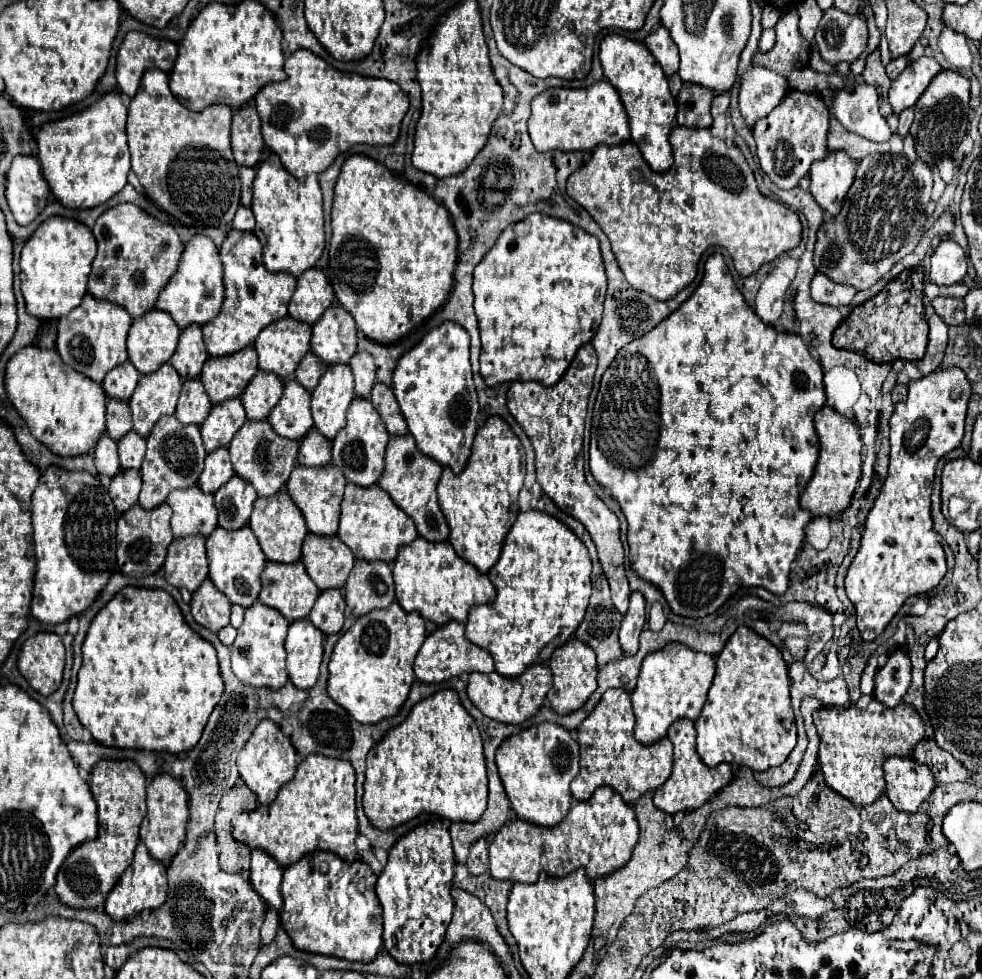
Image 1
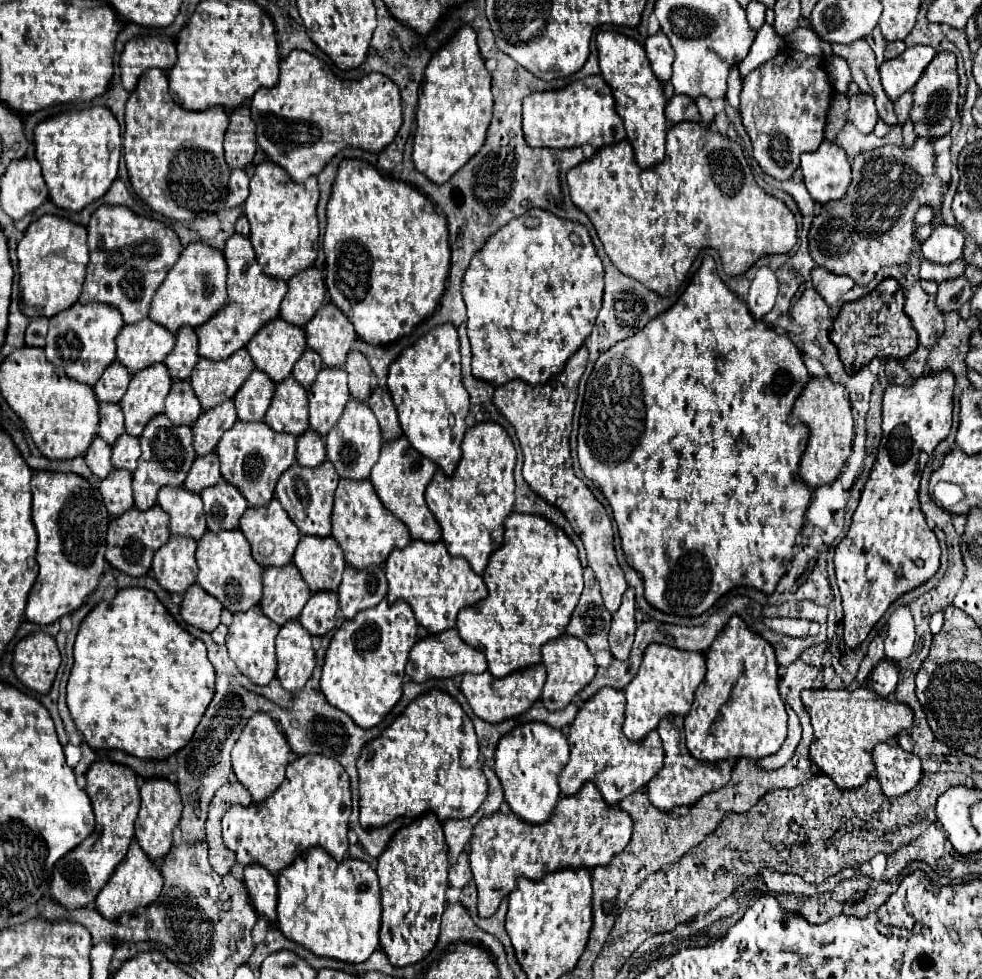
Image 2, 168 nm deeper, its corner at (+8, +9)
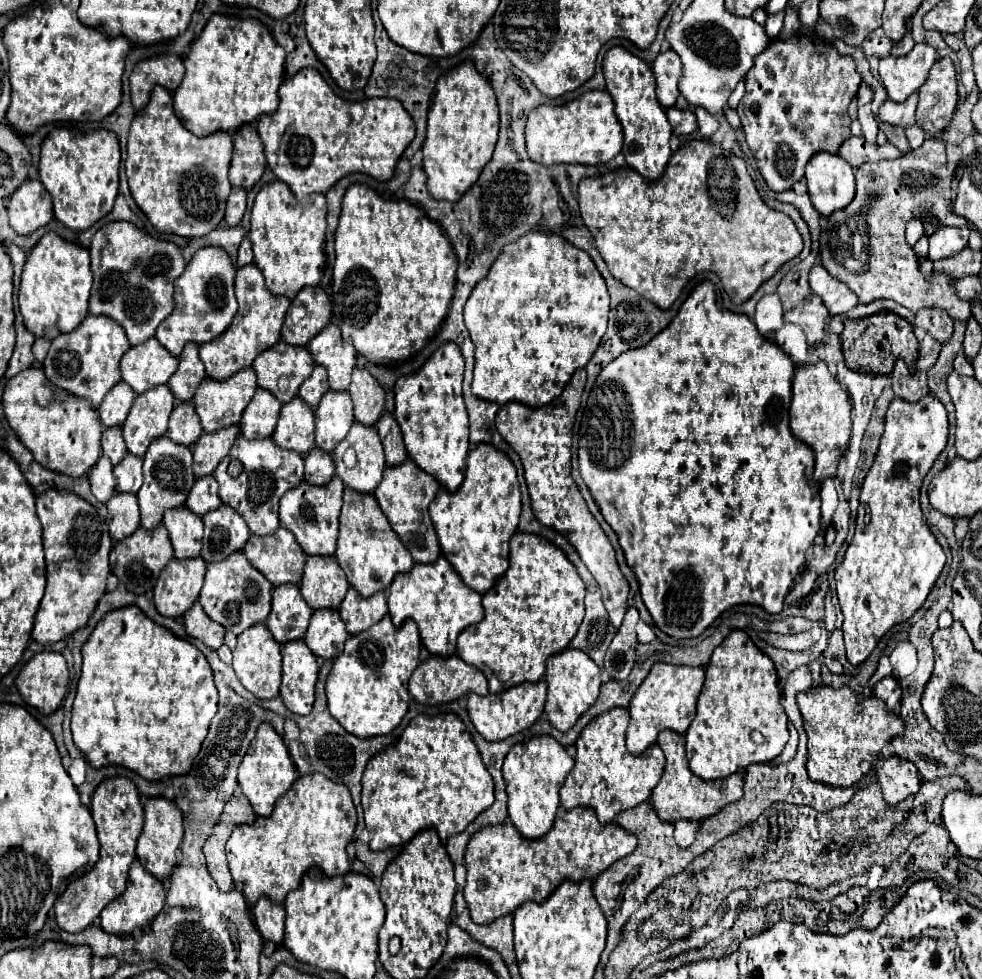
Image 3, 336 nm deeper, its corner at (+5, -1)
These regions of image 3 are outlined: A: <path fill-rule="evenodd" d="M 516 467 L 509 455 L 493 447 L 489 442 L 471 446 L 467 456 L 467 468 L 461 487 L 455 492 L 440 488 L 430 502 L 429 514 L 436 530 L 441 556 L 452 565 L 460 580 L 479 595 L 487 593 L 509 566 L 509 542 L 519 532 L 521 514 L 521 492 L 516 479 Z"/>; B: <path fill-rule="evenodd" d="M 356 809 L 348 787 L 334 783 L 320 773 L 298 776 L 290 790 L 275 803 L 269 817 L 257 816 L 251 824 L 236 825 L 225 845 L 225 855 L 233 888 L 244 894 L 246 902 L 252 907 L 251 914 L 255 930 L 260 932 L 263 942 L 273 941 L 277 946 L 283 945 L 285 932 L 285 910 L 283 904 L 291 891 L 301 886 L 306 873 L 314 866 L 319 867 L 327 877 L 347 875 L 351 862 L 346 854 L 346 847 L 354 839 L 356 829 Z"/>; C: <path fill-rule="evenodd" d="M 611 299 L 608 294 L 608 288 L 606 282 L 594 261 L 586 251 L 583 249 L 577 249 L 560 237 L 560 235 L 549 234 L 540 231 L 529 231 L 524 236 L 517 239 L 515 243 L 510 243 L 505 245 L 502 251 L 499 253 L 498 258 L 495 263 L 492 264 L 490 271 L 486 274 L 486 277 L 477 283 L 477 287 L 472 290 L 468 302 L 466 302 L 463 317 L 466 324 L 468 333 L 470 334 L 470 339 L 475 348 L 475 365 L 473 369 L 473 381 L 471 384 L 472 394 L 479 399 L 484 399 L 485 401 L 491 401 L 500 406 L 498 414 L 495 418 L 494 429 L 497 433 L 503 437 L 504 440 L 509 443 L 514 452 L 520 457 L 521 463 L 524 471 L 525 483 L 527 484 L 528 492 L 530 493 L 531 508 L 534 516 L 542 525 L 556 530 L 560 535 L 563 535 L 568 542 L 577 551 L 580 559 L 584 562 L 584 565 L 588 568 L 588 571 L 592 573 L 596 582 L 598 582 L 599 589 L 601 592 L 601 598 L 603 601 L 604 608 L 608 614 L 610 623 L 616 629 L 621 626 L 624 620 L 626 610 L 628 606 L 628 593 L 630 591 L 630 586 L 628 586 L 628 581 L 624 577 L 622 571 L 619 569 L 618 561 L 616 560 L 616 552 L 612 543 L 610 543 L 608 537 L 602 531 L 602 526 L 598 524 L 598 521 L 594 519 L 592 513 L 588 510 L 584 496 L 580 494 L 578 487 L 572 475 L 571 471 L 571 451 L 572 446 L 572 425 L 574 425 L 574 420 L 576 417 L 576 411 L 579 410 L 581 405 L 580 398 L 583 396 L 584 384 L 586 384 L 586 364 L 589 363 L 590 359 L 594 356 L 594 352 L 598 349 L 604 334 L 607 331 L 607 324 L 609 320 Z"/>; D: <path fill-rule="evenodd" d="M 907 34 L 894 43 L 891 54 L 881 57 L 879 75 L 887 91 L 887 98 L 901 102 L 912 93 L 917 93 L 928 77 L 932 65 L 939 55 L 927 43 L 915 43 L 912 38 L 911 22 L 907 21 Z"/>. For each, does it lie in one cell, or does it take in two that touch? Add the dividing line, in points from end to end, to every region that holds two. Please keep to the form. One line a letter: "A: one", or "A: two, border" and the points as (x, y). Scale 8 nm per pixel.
A: one
B: two, border (282, 905), (273, 902), (269, 898), (261, 897), (251, 906)
C: two, border (584, 369), (579, 368), (561, 393), (544, 406), (530, 407), (515, 401), (500, 406)
D: two, border (916, 43), (907, 53), (901, 56), (890, 54)

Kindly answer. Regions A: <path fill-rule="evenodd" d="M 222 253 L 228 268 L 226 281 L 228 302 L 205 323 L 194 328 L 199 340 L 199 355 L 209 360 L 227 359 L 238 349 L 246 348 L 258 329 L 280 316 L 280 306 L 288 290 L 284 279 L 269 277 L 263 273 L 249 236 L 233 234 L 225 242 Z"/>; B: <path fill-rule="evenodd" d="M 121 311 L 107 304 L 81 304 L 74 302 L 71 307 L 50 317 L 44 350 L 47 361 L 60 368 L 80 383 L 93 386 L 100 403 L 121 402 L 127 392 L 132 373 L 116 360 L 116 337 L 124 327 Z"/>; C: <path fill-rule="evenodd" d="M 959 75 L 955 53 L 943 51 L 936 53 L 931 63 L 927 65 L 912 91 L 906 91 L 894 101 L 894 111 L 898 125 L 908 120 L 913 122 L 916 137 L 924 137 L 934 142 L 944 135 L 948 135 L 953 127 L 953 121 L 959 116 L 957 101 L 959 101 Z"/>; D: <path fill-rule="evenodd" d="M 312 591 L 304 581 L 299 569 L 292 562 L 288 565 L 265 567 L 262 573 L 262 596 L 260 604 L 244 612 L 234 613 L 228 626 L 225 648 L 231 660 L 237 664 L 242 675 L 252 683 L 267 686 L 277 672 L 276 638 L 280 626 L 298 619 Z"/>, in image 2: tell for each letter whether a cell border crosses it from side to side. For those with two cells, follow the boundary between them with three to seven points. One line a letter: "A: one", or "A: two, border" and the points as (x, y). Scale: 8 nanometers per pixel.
A: one
B: two, border (116, 360), (113, 360), (100, 373), (93, 386)
C: two, border (912, 91), (912, 102), (909, 109), (910, 119)
D: two, border (260, 604), (261, 610), (279, 626)

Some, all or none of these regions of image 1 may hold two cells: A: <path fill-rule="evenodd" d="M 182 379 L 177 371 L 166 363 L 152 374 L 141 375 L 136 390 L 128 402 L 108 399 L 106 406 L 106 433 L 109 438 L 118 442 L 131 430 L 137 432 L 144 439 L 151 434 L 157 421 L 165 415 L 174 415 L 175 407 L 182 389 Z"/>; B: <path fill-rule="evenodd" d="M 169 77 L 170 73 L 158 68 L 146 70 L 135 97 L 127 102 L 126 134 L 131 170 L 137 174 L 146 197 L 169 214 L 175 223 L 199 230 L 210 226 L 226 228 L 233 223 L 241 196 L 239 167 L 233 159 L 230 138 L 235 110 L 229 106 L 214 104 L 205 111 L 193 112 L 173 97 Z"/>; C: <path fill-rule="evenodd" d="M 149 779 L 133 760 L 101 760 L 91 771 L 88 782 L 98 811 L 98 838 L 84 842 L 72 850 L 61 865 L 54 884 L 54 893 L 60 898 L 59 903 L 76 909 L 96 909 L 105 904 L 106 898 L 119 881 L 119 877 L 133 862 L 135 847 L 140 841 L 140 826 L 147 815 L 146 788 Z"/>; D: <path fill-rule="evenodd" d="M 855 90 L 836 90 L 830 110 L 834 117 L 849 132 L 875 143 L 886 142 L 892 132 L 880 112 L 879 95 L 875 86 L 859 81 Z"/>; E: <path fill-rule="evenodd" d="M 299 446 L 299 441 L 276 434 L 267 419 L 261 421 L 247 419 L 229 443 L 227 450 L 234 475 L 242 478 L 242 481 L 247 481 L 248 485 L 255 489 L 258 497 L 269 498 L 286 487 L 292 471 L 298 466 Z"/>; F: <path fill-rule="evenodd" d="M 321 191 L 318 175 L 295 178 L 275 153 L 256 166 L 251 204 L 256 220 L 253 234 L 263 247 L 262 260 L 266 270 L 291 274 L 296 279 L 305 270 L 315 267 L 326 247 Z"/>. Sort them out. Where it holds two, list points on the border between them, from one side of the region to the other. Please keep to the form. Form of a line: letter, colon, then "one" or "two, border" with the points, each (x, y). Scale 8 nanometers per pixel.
A: two, border (128, 402), (131, 416), (132, 429)
B: one
C: one
D: one
E: one
F: one

